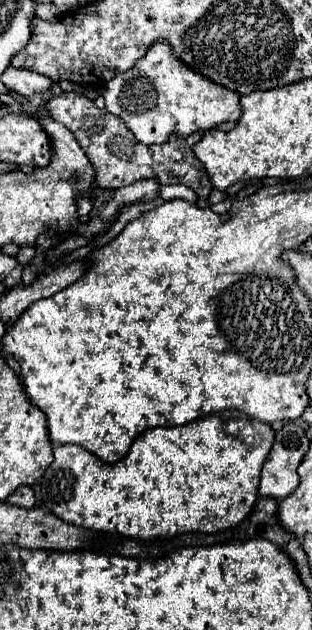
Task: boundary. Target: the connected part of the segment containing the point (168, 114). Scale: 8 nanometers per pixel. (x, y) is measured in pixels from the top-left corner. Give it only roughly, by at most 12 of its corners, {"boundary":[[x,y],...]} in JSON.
{"boundary":[[165,39],[107,81],[105,109],[159,145],[241,117]]}

